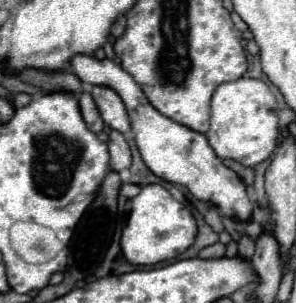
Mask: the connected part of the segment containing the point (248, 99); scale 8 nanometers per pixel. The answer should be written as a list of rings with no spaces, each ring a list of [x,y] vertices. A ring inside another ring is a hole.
[[[252,77],[220,85],[212,95],[212,121],[206,137],[220,159],[234,159],[246,167],[266,161],[278,145],[278,105],[270,87]]]

